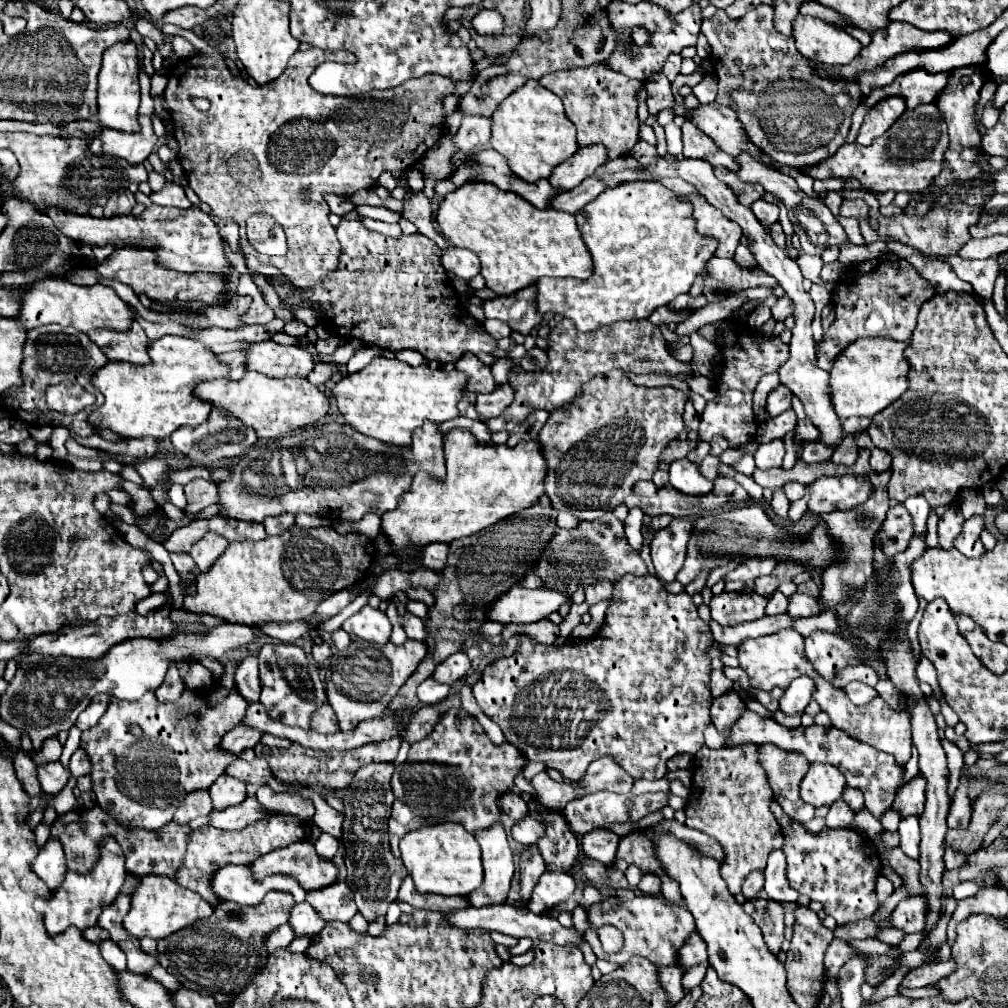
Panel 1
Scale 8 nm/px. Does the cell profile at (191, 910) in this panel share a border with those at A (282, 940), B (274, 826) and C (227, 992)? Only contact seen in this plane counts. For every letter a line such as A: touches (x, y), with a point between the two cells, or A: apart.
A: apart
B: touches (194, 891)
C: touches (185, 927)

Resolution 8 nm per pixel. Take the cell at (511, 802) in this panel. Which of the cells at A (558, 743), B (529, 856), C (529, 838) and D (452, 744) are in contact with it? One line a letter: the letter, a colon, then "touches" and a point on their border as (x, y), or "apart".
A: apart
B: apart
C: touches (522, 819)
D: touches (500, 797)

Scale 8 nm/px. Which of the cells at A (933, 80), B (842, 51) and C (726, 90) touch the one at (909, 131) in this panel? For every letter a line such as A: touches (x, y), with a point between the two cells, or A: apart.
A: touches (919, 104)
B: apart
C: touches (825, 159)

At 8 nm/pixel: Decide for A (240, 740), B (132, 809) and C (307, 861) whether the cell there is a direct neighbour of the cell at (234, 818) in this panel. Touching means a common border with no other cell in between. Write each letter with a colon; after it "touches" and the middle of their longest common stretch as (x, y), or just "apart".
A: apart
B: apart
C: apart

